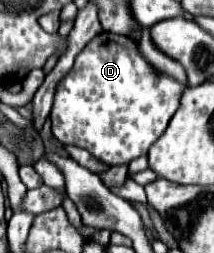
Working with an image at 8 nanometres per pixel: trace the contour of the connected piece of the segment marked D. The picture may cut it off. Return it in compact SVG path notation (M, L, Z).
M101 33L75 57L75 63L67 77L63 77L55 87L53 107L51 107L51 131L63 145L77 145L87 149L93 157L105 165L123 165L133 159L147 155L149 147L167 129L169 119L179 107L181 91L187 85L177 83L167 75L159 75L147 61L139 55L137 43L125 35Z

